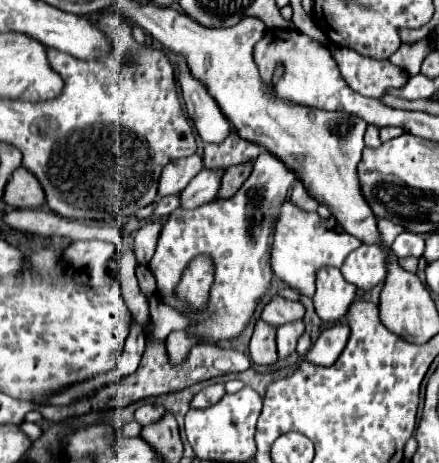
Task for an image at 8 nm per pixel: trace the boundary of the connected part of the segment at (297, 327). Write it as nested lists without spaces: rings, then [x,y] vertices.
[[[292,321],[288,325],[280,325],[278,329],[278,357],[286,359],[294,353],[298,337],[304,333],[304,321]]]

